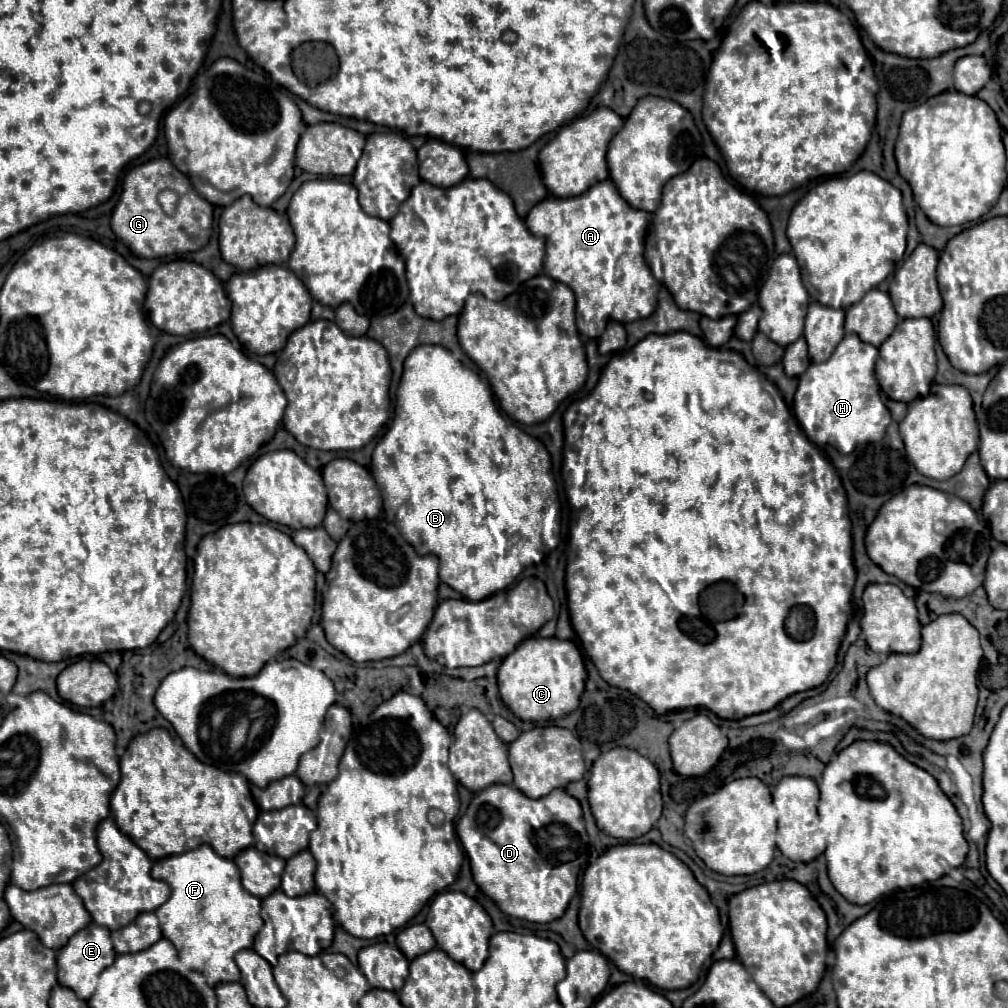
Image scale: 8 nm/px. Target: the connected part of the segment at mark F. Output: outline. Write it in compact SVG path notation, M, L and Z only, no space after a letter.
M200 845L192 851L180 853L180 855L170 855L166 859L158 859L152 865L150 875L154 879L166 881L172 887L170 899L156 909L156 915L160 919L162 935L174 943L180 955L180 963L192 971L198 971L206 977L210 987L216 987L218 983L232 983L240 981L240 969L234 961L234 955L240 949L248 949L254 943L254 937L260 927L262 927L262 917L260 917L261 900L254 895L250 895L240 881L240 871L232 859L224 859L214 853L210 845Z

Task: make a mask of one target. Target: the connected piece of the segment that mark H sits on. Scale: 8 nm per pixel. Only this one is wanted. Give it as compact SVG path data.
M846 335L842 343L836 347L836 351L830 355L830 359L822 363L812 363L806 371L806 375L800 377L798 391L794 395L794 415L806 433L806 437L814 445L832 445L840 453L852 453L856 445L862 443L876 443L886 435L886 427L892 421L890 409L880 399L880 385L874 375L878 349L870 343L860 341L858 335Z

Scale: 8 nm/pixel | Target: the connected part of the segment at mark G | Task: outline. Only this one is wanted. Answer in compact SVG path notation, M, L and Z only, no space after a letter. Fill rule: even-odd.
M156 159L144 165L134 167L124 183L122 183L122 195L118 205L112 211L112 231L118 239L122 239L138 257L144 259L156 259L166 257L174 253L190 253L202 249L212 235L212 217L214 207L202 199L194 187L190 187L190 181L186 175L182 175L168 159ZM164 189L172 189L180 195L176 213L170 217L162 211L158 205L158 193Z

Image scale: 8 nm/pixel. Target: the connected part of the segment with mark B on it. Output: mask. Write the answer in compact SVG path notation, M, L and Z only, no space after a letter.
M420 345L416 347L404 361L404 375L396 393L396 409L394 409L394 419L392 427L388 433L382 437L382 441L376 445L372 453L372 477L383 499L383 510L389 523L394 523L402 537L414 547L418 555L436 555L440 559L440 579L450 585L454 591L462 593L470 601L482 601L496 591L506 589L516 581L516 577L532 563L541 563L544 555L552 549L556 549L560 541L560 525L558 525L558 495L556 495L556 485L550 471L550 455L546 447L534 445L538 443L530 435L526 435L522 429L518 429L510 419L506 419L500 409L494 403L490 387L480 379L480 375L470 369L464 369L458 359L454 359L444 347L440 345Z

